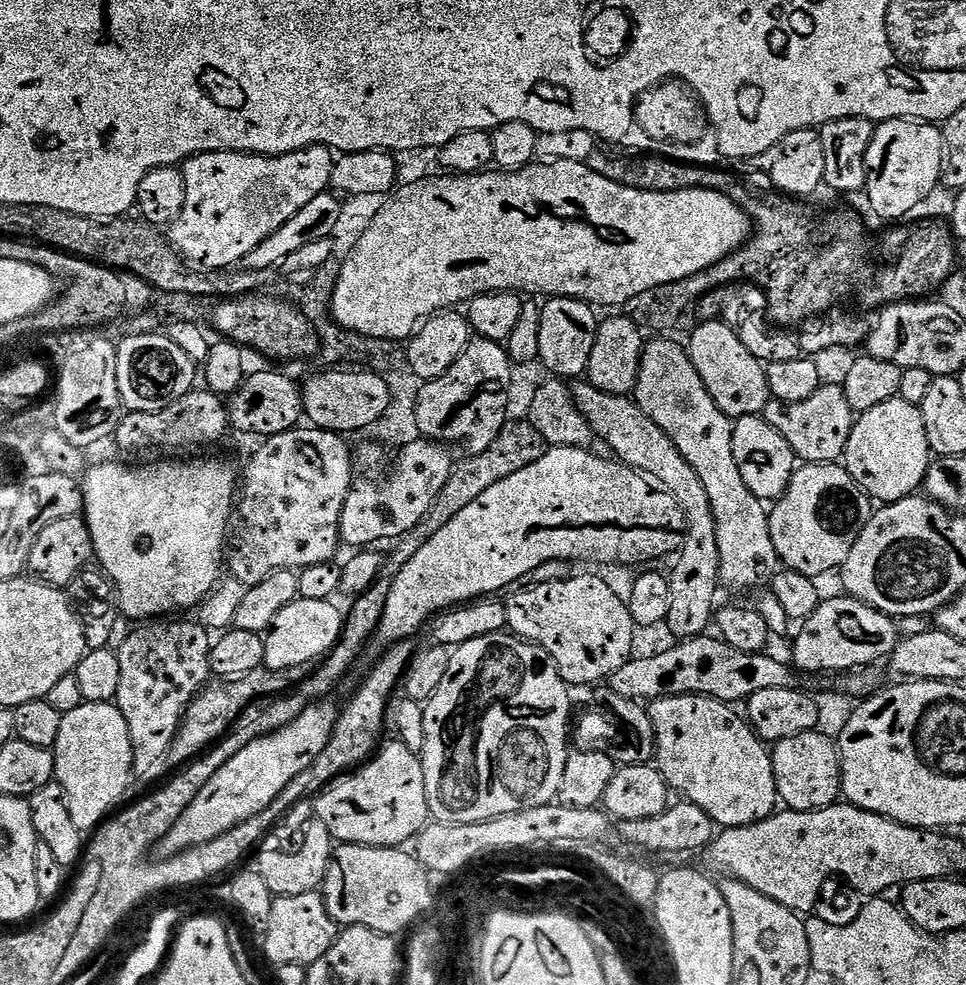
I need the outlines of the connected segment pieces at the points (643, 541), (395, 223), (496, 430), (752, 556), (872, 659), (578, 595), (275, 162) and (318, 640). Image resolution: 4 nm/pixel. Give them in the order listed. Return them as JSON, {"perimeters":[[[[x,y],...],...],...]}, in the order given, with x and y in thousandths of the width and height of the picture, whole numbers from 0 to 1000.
{"perimeters":[[[[568,454],[557,469],[549,469],[549,473],[540,473],[540,477],[528,481],[528,485],[511,489],[511,493],[495,502],[487,514],[467,521],[461,527],[464,529],[448,544],[446,541],[435,557],[425,561],[417,570],[419,573],[408,581],[391,646],[401,652],[421,651],[427,648],[422,646],[429,645],[443,628],[446,630],[461,619],[518,603],[521,597],[529,598],[533,589],[540,589],[542,584],[555,581],[561,571],[606,569],[614,575],[671,575],[674,569],[703,561],[712,541],[712,527],[706,522],[696,501],[684,497],[657,475],[651,475],[628,462],[616,463],[614,459],[608,455]]],[[[589,162],[552,164],[546,171],[538,171],[535,175],[502,173],[488,177],[446,179],[440,183],[431,183],[428,187],[414,187],[398,205],[399,207],[390,213],[389,220],[386,218],[382,222],[381,229],[372,244],[365,247],[363,256],[355,261],[343,305],[342,321],[344,319],[343,324],[360,336],[369,336],[371,339],[389,344],[413,347],[421,346],[429,336],[429,331],[442,325],[443,322],[450,321],[452,317],[483,310],[486,305],[504,296],[554,298],[556,302],[563,301],[562,303],[591,301],[593,305],[602,305],[618,314],[638,315],[641,314],[638,313],[641,309],[642,312],[649,311],[652,303],[669,294],[677,294],[677,290],[697,288],[706,282],[714,282],[735,270],[745,268],[747,262],[770,251],[781,236],[778,220],[751,195],[743,195],[739,191],[703,191],[693,195],[678,195],[676,191],[653,191],[636,185],[623,177],[615,177],[615,173],[611,173],[606,164]]],[[[486,344],[482,355],[453,384],[436,389],[430,399],[431,435],[436,444],[461,453],[477,451],[481,460],[494,463],[516,445],[525,427],[525,393],[528,392],[532,366],[525,352],[516,345]]],[[[683,343],[668,348],[667,358],[663,361],[656,399],[658,410],[679,431],[685,432],[689,445],[694,445],[694,449],[702,453],[702,461],[718,473],[731,496],[743,542],[746,590],[766,601],[773,597],[790,598],[798,594],[810,574],[797,546],[796,517],[792,509],[776,502],[776,493],[772,493],[764,478],[764,469],[760,469],[759,427],[743,416],[739,404],[735,404],[735,396],[727,392],[727,384],[723,384],[723,376],[718,376],[711,352],[696,345],[679,344]]],[[[871,603],[858,609],[850,608],[847,619],[839,623],[836,629],[827,635],[824,655],[820,658],[819,673],[829,683],[865,682],[873,684],[884,678],[898,678],[906,675],[907,670],[922,667],[928,659],[929,630],[908,617],[901,616],[883,605]]],[[[594,583],[582,591],[542,595],[538,600],[531,600],[528,605],[530,606],[525,606],[522,615],[526,628],[525,641],[531,646],[537,646],[539,650],[547,650],[551,654],[556,654],[561,660],[565,660],[565,664],[573,668],[585,694],[620,695],[633,688],[648,671],[655,669],[653,652],[658,634],[654,629],[647,609],[639,607],[636,599],[631,599],[631,595],[627,595],[627,591],[622,589],[620,584]]],[[[326,146],[320,150],[304,152],[300,156],[292,156],[291,158],[272,158],[271,156],[263,156],[262,154],[203,155],[202,158],[198,158],[198,160],[192,162],[188,168],[188,174],[193,181],[193,197],[190,198],[190,208],[186,214],[186,219],[176,229],[176,243],[179,252],[196,268],[201,268],[204,272],[239,272],[247,269],[255,262],[255,258],[259,258],[259,254],[263,254],[263,250],[267,250],[267,246],[273,246],[275,242],[280,242],[280,238],[284,238],[284,234],[288,234],[288,229],[300,225],[300,221],[304,221],[304,217],[308,217],[308,213],[313,213],[313,209],[317,209],[317,205],[321,205],[324,201],[329,201],[329,197],[341,194],[344,186],[345,165],[345,151],[336,150],[334,146]]],[[[308,607],[300,611],[300,615],[296,615],[296,619],[289,621],[288,627],[284,627],[281,638],[273,646],[273,677],[280,680],[300,680],[300,676],[323,674],[339,667],[356,641],[357,626],[354,621],[352,625],[346,614],[344,609],[321,611]]]]}

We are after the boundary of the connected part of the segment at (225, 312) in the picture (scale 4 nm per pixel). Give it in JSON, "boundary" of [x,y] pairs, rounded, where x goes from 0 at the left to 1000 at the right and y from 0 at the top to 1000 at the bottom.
{"boundary":[[[260,296],[257,301],[241,301],[220,308],[224,310],[219,313],[219,329],[228,336],[227,340],[233,345],[241,345],[254,355],[262,353],[282,365],[319,365],[322,361],[332,360],[328,330],[306,309],[307,314],[298,305],[273,299]]]}

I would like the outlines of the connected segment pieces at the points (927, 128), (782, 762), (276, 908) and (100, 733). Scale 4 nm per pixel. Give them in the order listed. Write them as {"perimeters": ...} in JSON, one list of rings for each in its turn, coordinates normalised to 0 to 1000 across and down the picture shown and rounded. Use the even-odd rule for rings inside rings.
{"perimeters":[[[[916,122],[908,125],[901,148],[896,152],[896,173],[896,196],[902,214],[915,223],[935,224],[936,218],[974,186],[977,177],[976,133],[968,125],[951,122]]],[[[849,741],[804,751],[798,756],[803,807],[813,821],[822,824],[851,822],[871,811],[870,760],[866,752],[852,747]]],[[[330,905],[307,910],[287,910],[280,924],[280,944],[271,948],[273,971],[282,981],[288,979],[330,980],[350,949],[350,939],[342,932],[337,916]]],[[[119,714],[81,717],[81,721],[66,724],[56,762],[57,795],[68,802],[68,814],[72,814],[77,839],[84,843],[98,842],[125,815],[123,812],[133,804],[133,795],[139,792],[137,754],[130,729],[126,729]]]]}

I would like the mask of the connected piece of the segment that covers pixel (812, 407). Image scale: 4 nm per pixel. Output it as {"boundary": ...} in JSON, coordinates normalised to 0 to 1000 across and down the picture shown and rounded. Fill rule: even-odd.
{"boundary":[[[850,389],[839,404],[832,408],[811,410],[808,406],[796,405],[789,419],[791,426],[818,449],[818,457],[822,457],[825,468],[833,471],[860,471],[869,468],[876,457],[876,449],[880,445],[880,437],[884,429],[884,419],[880,408],[876,408],[876,400],[869,389]]]}

